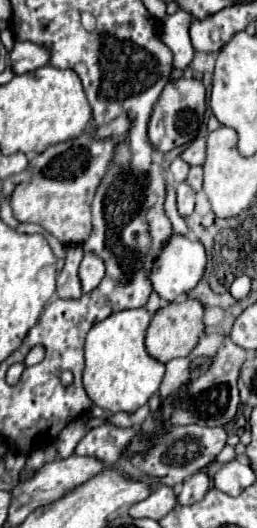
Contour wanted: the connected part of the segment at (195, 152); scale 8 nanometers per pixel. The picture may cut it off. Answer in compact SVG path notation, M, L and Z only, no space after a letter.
M196 138L184 152L182 152L184 162L188 162L190 166L198 166L204 164L206 158L206 138Z

